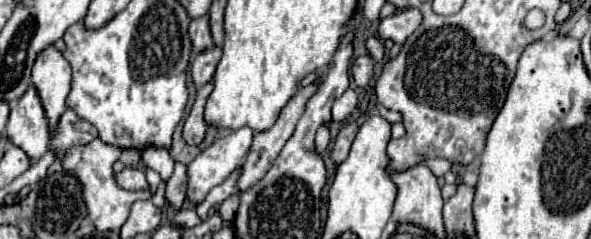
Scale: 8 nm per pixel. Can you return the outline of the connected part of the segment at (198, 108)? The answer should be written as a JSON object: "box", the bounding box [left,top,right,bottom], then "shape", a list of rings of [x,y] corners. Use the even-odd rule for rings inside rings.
{"box":[183,83,213,145],"shape":[[[207,83],[205,87],[201,87],[197,91],[197,97],[195,97],[195,103],[191,107],[191,113],[183,125],[183,139],[187,145],[199,145],[203,139],[205,139],[205,133],[207,133],[207,125],[203,121],[203,107],[205,107],[205,101],[209,97],[209,93],[213,91],[213,85]]]}

